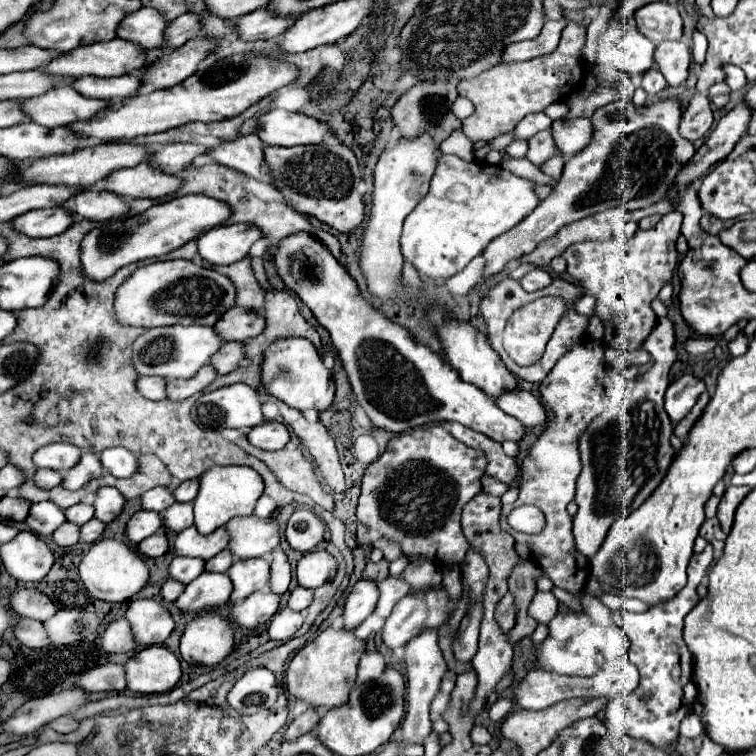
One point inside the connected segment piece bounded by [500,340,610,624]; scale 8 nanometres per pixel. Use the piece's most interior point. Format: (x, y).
(572, 391)

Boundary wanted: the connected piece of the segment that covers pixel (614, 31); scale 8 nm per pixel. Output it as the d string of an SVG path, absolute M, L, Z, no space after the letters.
M608 24L598 38L598 58L630 78L644 76L654 64L656 46L632 24Z

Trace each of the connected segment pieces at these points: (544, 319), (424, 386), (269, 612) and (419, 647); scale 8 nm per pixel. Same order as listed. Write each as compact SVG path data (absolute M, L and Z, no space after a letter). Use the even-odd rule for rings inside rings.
M546 296L546 298L538 298L530 304L524 304L522 308L518 308L504 330L504 350L508 352L508 356L520 364L520 366L530 366L534 362L538 362L542 358L542 352L546 348L546 342L550 340L558 320L564 316L566 312L566 302L558 296Z
M306 232L286 236L274 250L274 264L284 284L300 296L318 322L330 332L352 390L374 426L398 434L432 422L460 422L498 444L524 438L526 428L520 420L502 412L496 400L474 384L462 382L454 368L428 346L418 344L406 328L366 304L354 278L320 240Z
M254 592L246 600L230 608L230 622L240 628L256 628L266 624L278 610L280 596L274 592Z
M424 630L418 638L412 638L404 646L404 662L406 662L406 674L408 674L408 708L406 708L406 718L402 724L402 740L406 744L416 742L422 744L422 740L432 732L432 720L428 716L430 702L440 690L440 680L444 676L446 662L442 658L442 652L438 648L438 630Z

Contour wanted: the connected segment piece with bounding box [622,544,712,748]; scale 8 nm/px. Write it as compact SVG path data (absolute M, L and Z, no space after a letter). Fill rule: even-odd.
M708 544L700 554L694 554L690 558L688 582L672 600L652 606L642 614L624 612L622 628L632 642L630 662L640 670L640 686L626 700L628 710L634 714L628 736L648 740L658 748L674 744L678 740L680 720L692 710L692 706L682 696L682 688L692 680L692 660L686 642L682 640L682 628L684 628L684 616L700 602L696 588L706 576L710 566L712 566L712 544Z

